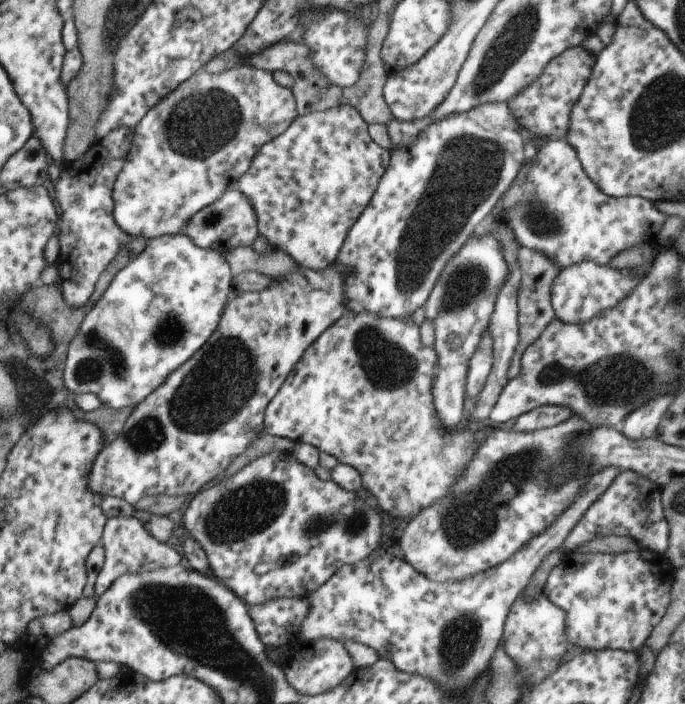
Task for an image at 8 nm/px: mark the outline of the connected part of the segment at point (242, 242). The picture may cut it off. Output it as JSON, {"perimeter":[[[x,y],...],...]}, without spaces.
{"perimeter":[[[228,189],[218,200],[197,212],[180,233],[187,234],[200,248],[211,248],[224,255],[232,248],[251,246],[259,230],[251,200],[240,189]]]}

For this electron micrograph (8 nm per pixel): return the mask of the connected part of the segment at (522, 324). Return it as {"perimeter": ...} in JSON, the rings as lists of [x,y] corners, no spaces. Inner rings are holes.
{"perimeter":[[[520,247],[518,249],[517,263],[521,272],[521,283],[517,296],[519,343],[515,348],[511,358],[511,365],[507,372],[510,379],[519,375],[523,352],[542,334],[546,326],[555,319],[555,310],[551,303],[551,292],[554,279],[560,271],[547,256],[528,247]]]}

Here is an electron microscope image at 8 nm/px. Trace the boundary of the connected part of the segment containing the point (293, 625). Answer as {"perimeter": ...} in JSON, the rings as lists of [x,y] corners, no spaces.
{"perimeter":[[[308,596],[282,597],[258,606],[247,606],[260,640],[270,649],[292,642],[298,636],[310,607]]]}

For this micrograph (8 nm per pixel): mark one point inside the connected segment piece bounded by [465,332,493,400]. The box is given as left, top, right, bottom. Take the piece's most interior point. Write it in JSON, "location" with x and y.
{"location":[480,365]}

